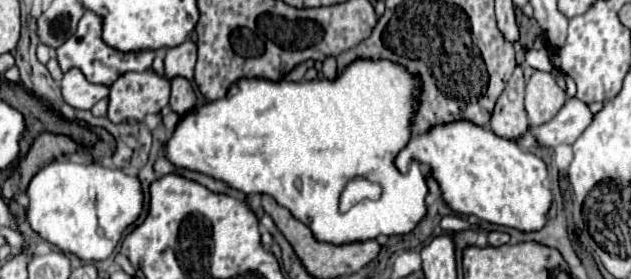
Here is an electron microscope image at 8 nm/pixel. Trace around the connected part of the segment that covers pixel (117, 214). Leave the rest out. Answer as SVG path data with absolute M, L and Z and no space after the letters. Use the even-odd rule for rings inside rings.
M47 163L33 175L27 197L27 221L31 229L41 239L83 261L107 259L115 251L125 227L139 217L143 207L143 193L135 175L97 163Z

